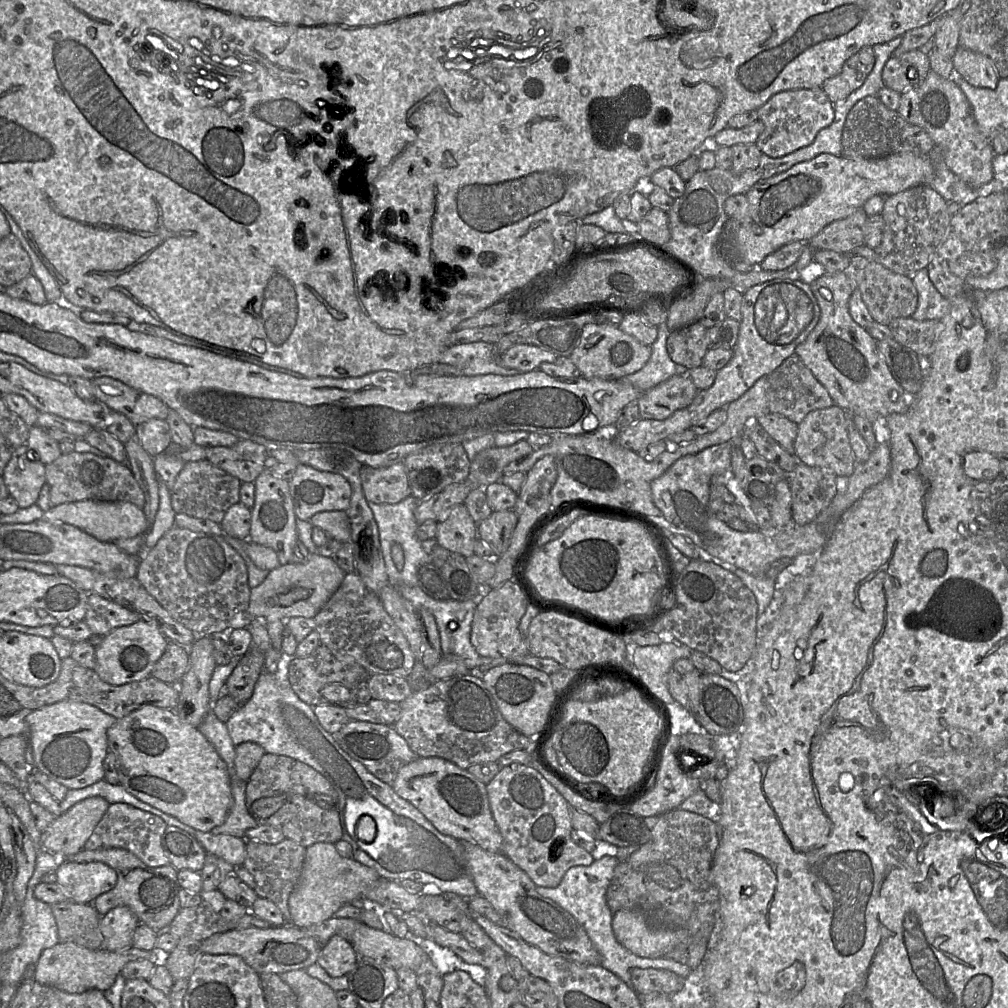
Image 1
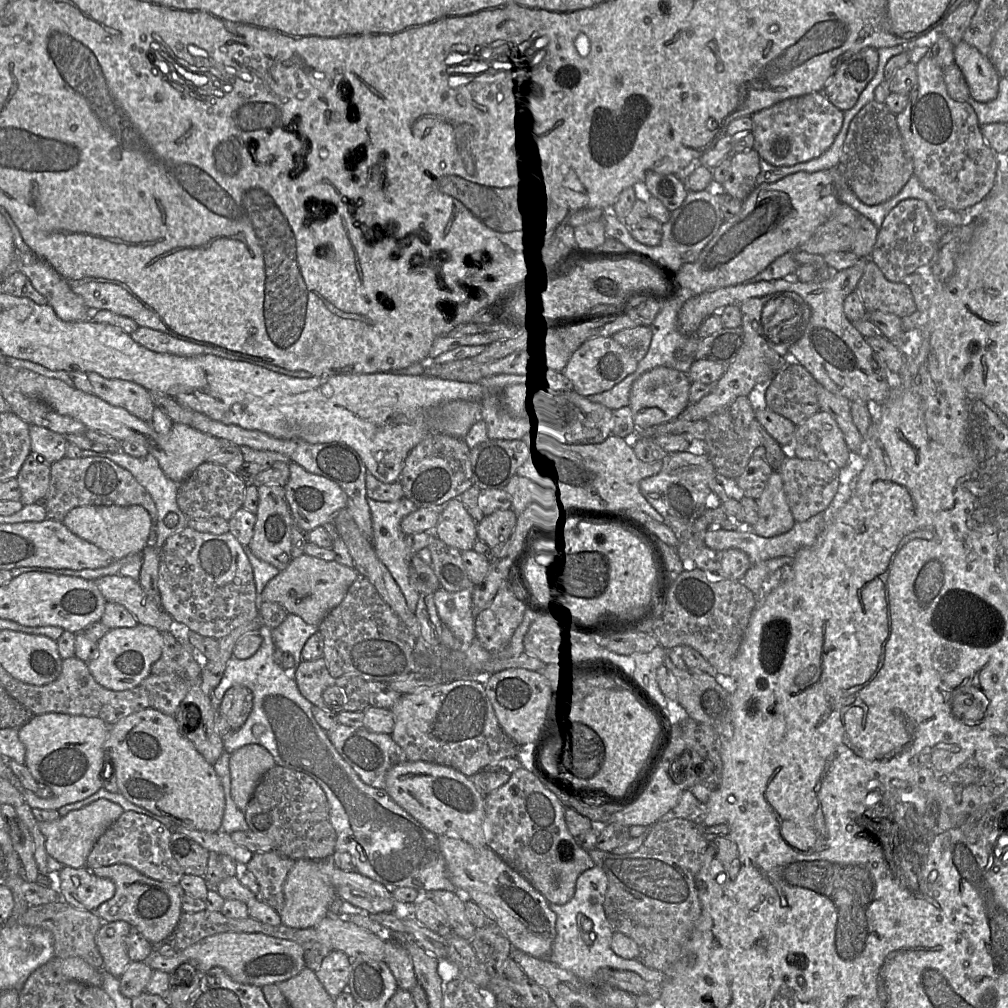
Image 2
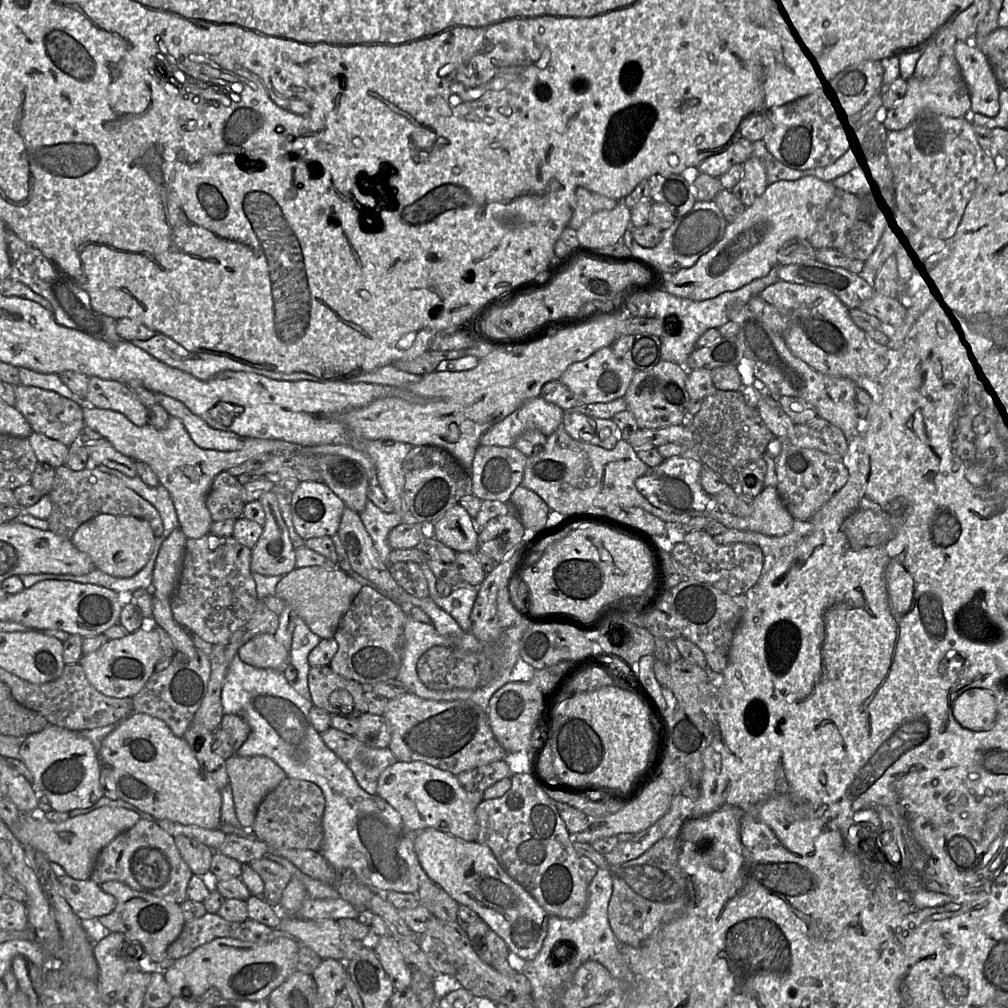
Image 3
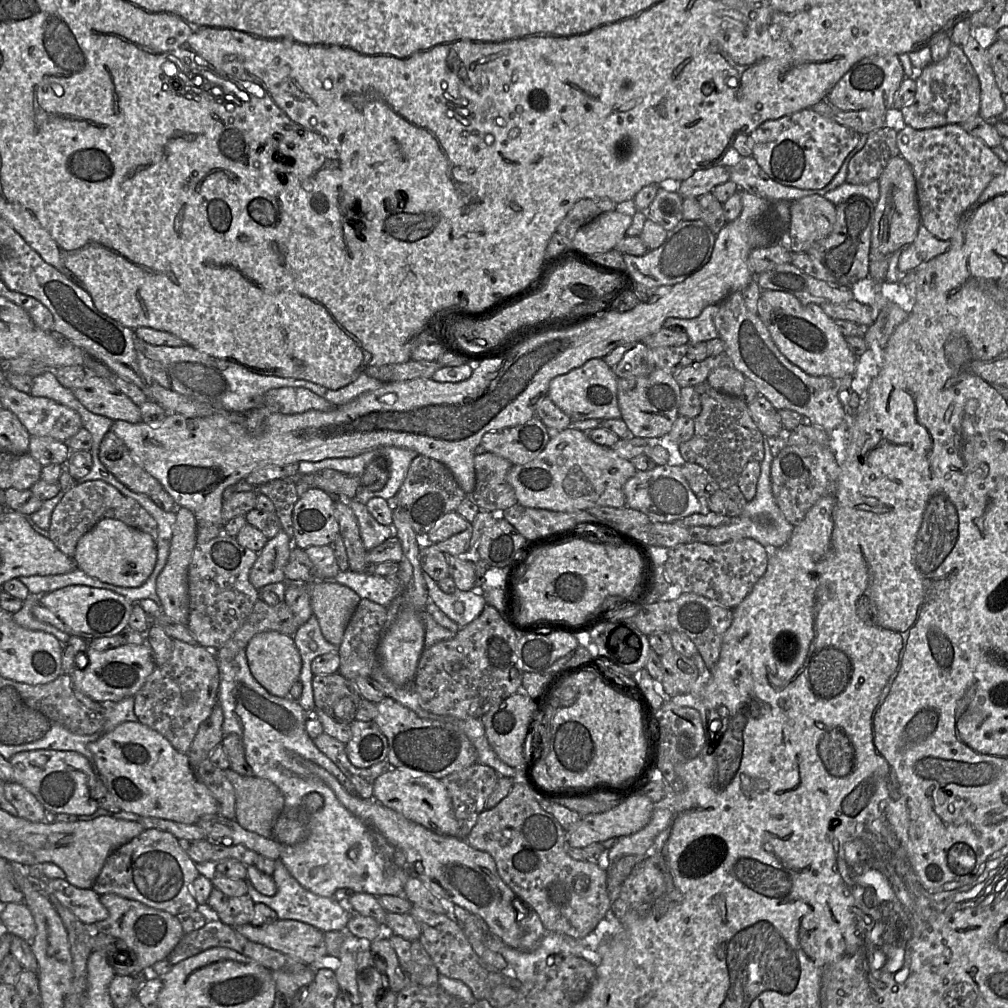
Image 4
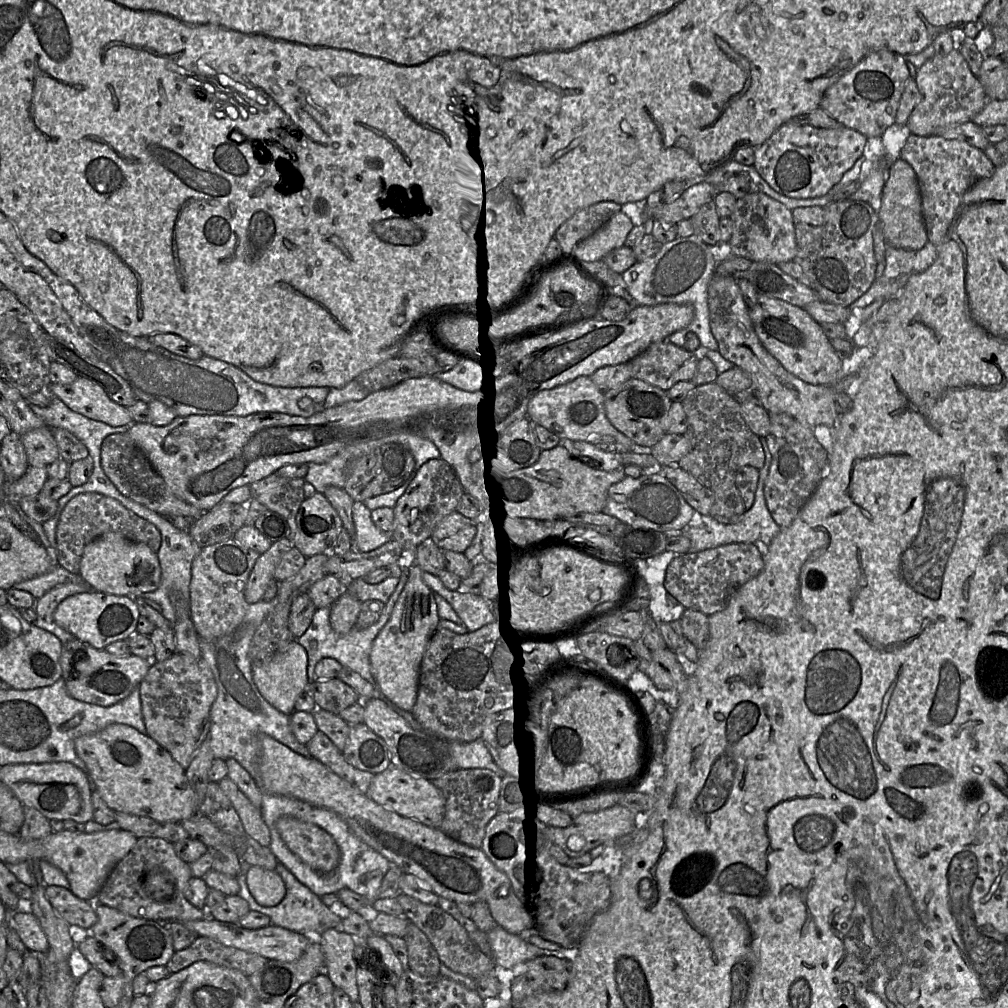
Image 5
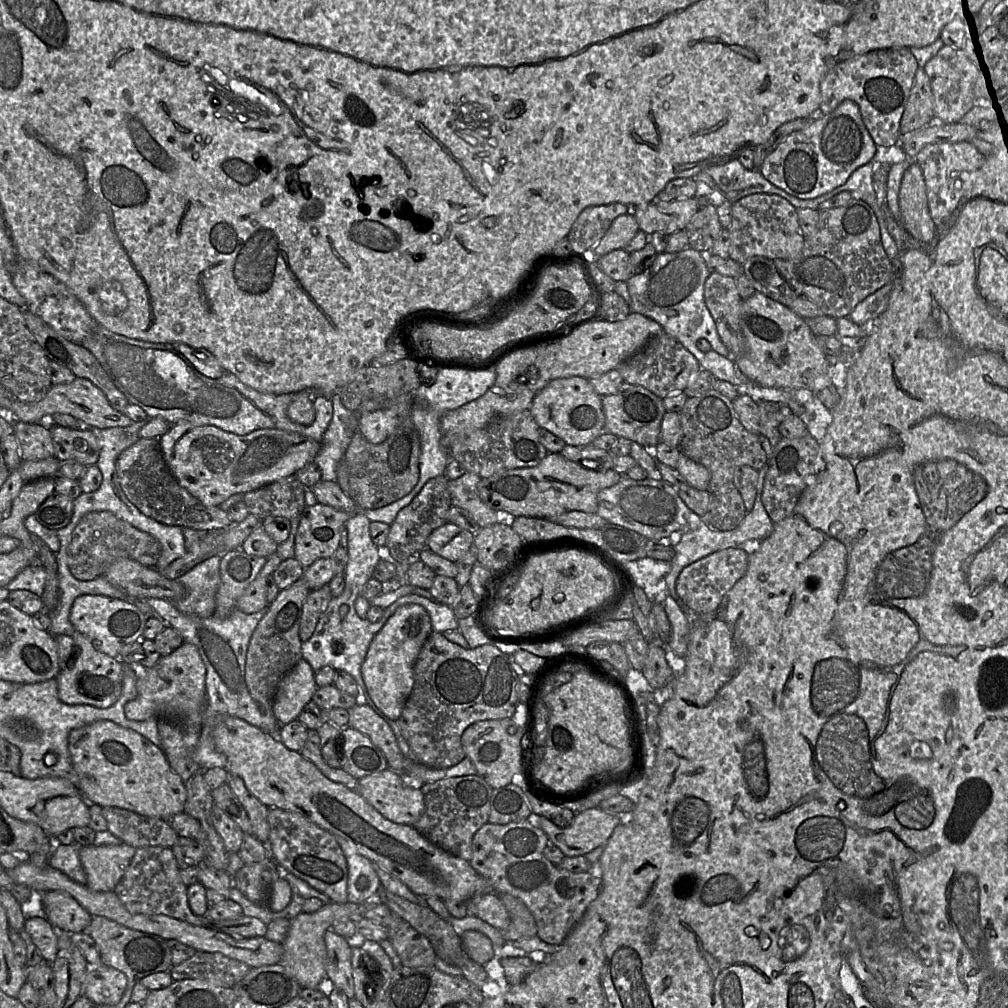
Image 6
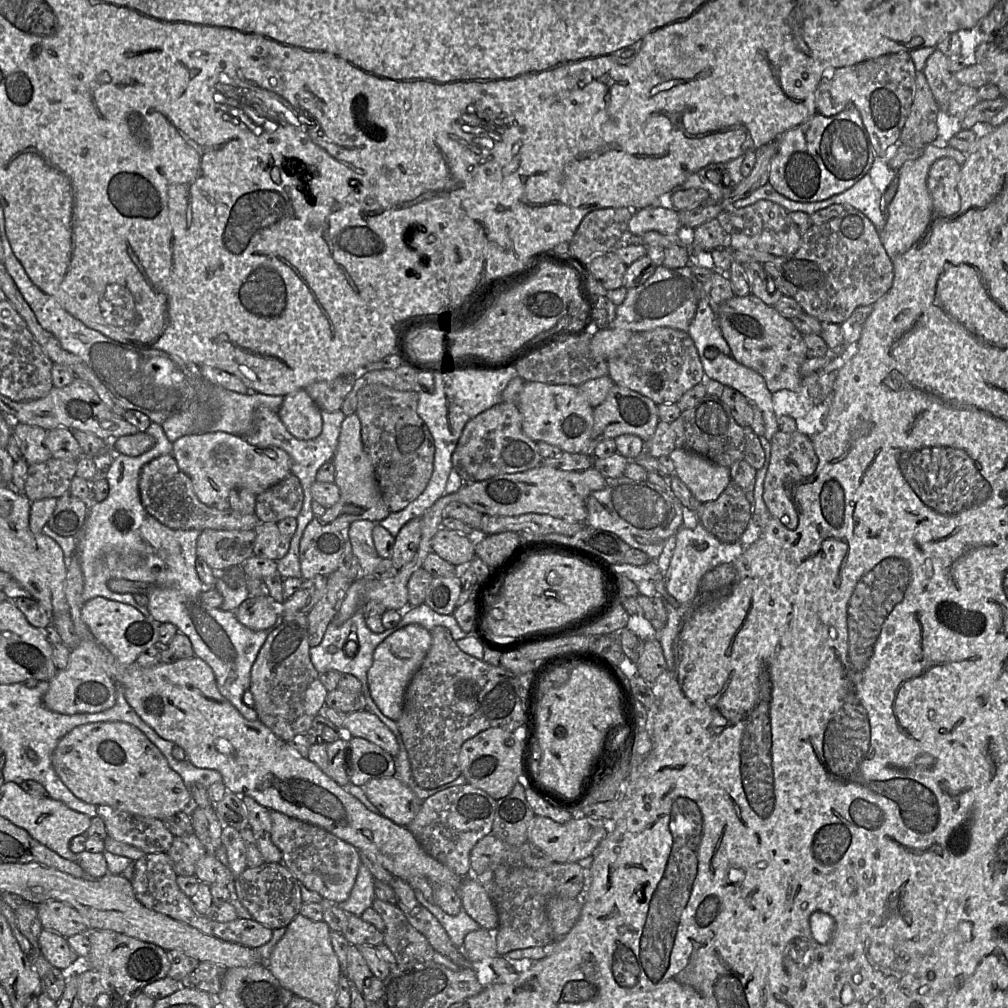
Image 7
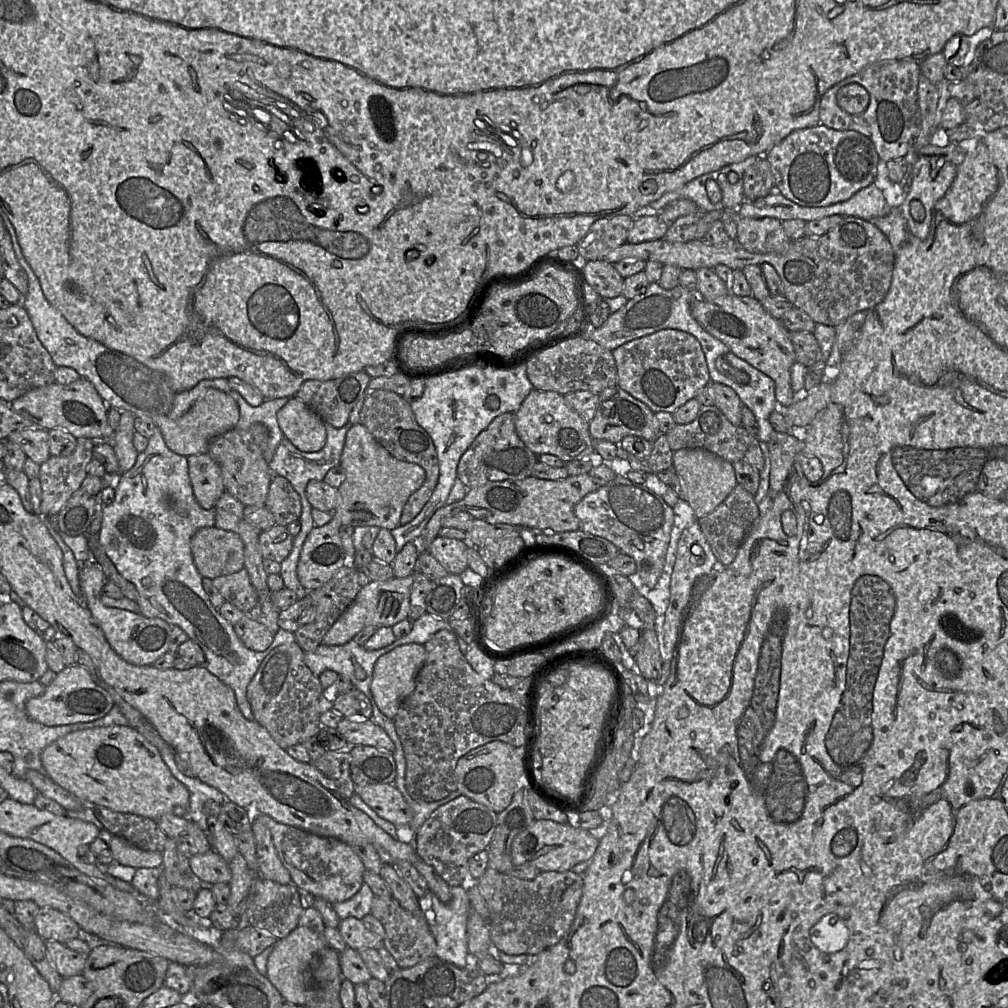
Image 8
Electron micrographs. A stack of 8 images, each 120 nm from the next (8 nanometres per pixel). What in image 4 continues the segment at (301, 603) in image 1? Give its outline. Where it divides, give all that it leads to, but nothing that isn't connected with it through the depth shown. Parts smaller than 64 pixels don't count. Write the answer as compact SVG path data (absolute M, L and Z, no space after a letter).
M334 580L310 584L310 604L325 640L339 646L345 629L360 602L352 589Z

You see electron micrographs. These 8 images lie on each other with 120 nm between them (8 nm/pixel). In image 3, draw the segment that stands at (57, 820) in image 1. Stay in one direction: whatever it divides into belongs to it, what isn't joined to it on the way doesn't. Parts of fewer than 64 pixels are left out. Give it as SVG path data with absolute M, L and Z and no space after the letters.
M103 806L62 822L52 822L38 816L35 811L31 814L20 812L18 837L14 836L24 848L42 852L49 861L60 864L66 874L76 880L90 879L101 850L141 819L131 810L110 806Z

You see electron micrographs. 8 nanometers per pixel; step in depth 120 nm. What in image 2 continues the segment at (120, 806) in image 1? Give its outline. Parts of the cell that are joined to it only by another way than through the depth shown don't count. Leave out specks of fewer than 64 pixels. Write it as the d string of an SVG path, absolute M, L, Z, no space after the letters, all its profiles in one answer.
M131 810L124 811L96 842L88 856L86 867L94 870L125 864L153 880L178 885L185 873L170 850L171 836L172 831L159 820Z

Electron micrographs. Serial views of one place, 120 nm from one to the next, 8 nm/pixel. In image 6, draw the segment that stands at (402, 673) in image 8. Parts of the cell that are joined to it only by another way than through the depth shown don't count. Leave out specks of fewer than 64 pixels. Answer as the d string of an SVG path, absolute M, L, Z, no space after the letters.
M418 604L396 609L370 643L361 673L375 705L390 719L397 721L414 686L414 664L433 629L427 611Z

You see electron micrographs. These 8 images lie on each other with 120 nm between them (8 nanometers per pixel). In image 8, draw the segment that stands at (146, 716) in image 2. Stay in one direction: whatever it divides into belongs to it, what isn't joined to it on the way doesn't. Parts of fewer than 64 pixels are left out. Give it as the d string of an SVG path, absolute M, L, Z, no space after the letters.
M104 726L71 732L46 747L41 762L55 783L82 800L113 811L153 820L164 815L184 816L188 812L188 789L173 776L156 747L130 726Z

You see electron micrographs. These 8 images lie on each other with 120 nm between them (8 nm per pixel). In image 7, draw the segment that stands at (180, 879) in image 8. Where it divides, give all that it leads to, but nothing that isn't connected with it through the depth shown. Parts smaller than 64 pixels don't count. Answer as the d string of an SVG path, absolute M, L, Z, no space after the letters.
M192 834L174 837L166 853L177 876L192 876L195 874L196 862L206 855L206 849L197 836Z

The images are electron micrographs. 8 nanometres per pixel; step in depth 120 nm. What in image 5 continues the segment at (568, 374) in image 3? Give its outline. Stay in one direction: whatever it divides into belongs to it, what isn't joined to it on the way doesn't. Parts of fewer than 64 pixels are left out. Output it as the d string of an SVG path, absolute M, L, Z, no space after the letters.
M579 376L554 388L538 391L528 404L527 417L533 423L557 432L561 439L591 442L591 435L608 434L613 436L625 451L632 451L631 447L635 444L608 419L604 407L604 392L590 376Z

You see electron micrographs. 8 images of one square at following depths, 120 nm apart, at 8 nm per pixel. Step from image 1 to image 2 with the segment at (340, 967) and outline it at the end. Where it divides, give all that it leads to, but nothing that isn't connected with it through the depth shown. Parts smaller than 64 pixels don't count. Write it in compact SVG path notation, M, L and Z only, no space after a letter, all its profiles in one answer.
M332 950L315 971L317 979L332 998L348 989L351 962L344 952Z

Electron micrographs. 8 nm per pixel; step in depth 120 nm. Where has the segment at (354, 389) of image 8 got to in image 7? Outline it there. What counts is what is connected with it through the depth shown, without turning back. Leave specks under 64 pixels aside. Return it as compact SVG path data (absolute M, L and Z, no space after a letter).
M358 374L341 375L330 381L319 381L304 388L320 410L335 412L354 386Z

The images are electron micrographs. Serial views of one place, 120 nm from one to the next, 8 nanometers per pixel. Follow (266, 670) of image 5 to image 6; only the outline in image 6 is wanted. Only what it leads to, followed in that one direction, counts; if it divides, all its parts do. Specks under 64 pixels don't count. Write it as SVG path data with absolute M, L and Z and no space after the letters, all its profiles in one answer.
M302 658L279 681L273 702L273 713L280 725L297 719L305 705L312 700L318 687L314 675L315 671Z

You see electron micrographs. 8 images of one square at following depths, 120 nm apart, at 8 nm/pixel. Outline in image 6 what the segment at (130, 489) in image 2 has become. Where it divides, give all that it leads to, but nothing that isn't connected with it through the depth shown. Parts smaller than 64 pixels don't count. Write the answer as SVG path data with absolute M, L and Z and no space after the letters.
M92 511L85 514L73 530L67 550L67 564L78 580L91 581L103 576L105 569L117 559L135 560L147 567L155 567L161 553L159 541L109 511Z

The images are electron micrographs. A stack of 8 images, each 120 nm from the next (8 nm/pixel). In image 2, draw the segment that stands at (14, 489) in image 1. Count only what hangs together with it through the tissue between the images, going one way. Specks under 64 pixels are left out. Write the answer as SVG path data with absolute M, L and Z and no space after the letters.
M31 452L15 478L21 491L20 502L23 505L45 500L50 484L51 465L44 460Z

